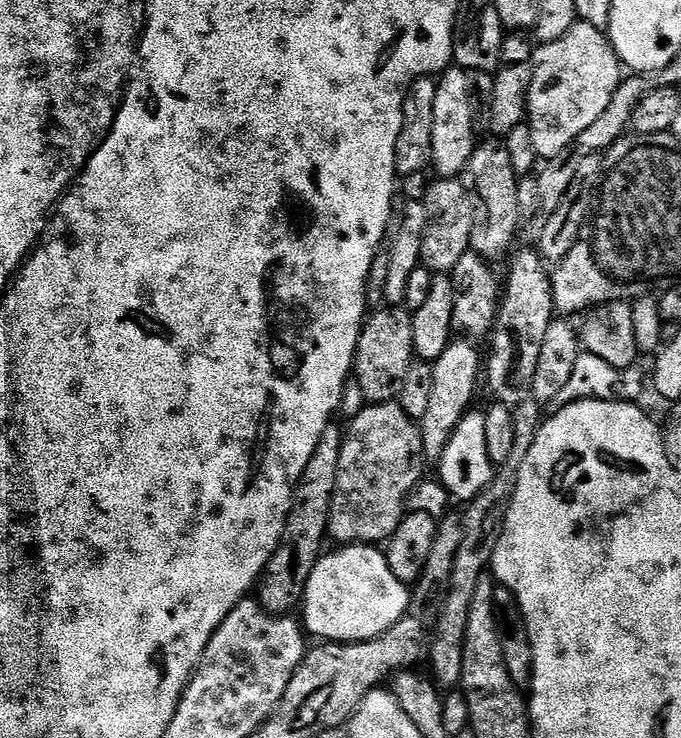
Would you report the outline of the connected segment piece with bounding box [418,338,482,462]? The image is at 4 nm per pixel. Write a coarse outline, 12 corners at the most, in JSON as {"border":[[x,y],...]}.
{"border":[[453,339],[431,361],[423,455],[439,461],[481,377],[482,356]]}

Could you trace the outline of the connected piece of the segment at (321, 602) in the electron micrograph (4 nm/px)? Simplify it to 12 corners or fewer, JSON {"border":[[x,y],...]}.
{"border":[[375,544],[317,560],[302,627],[320,642],[378,638],[410,611]]}

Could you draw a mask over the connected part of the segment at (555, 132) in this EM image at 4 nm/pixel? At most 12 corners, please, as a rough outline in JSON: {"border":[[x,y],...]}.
{"border":[[577,22],[531,53],[526,127],[563,157],[606,110],[622,65]]}

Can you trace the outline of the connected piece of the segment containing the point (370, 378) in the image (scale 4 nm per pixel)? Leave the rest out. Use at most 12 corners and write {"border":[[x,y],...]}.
{"border":[[396,306],[367,317],[354,382],[368,404],[397,395],[414,363],[412,318]]}

